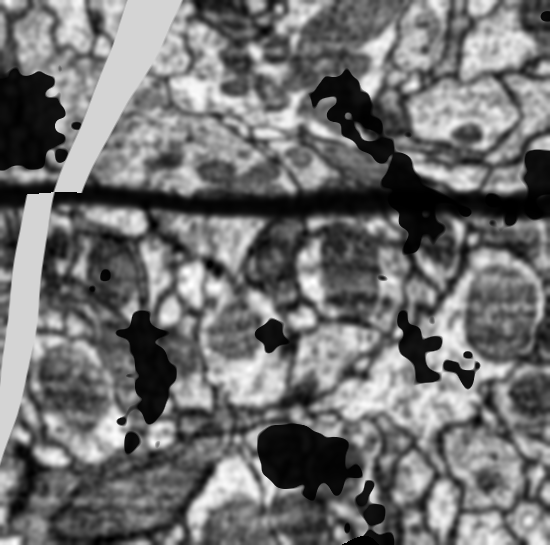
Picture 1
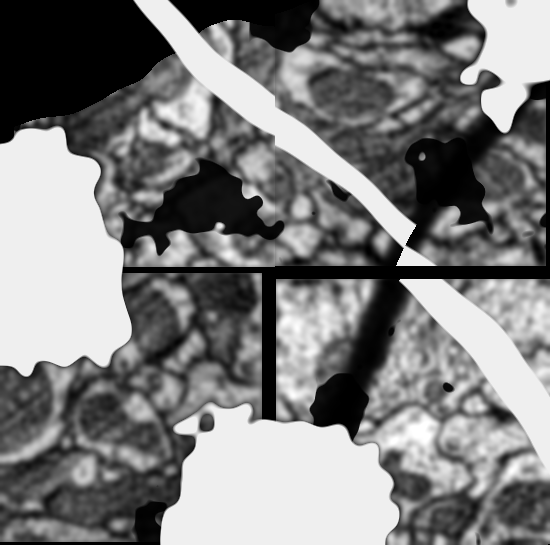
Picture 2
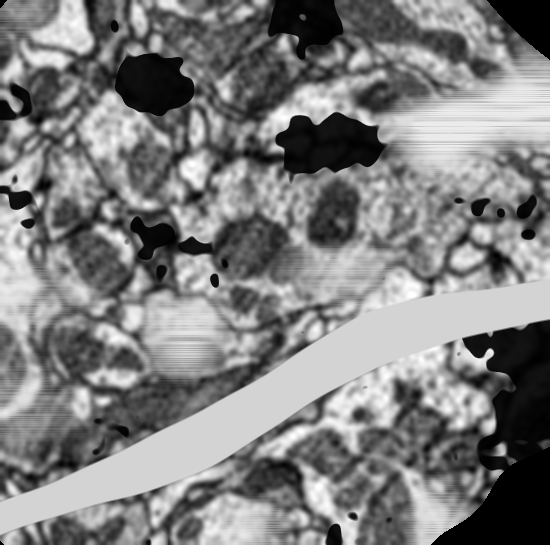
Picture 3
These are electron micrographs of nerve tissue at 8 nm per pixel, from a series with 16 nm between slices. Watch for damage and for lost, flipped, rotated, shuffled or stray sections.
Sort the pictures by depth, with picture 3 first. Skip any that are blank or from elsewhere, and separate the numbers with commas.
3, 2, 1

